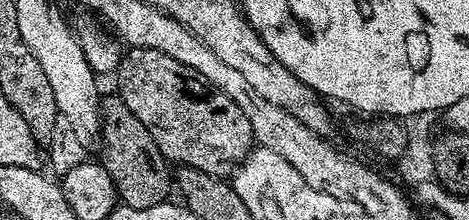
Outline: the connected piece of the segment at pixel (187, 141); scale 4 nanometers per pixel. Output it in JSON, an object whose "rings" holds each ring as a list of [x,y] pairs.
{"rings":[[[129,48],[121,57],[121,65],[117,67],[116,79],[121,79],[119,95],[121,101],[151,130],[151,138],[155,138],[155,146],[159,146],[161,155],[174,165],[186,164],[195,170],[203,170],[218,178],[228,177],[236,172],[237,165],[242,164],[255,147],[255,129],[253,123],[243,114],[243,110],[225,92],[210,86],[183,62],[175,62],[175,58],[163,54],[159,50],[146,48]]]}

